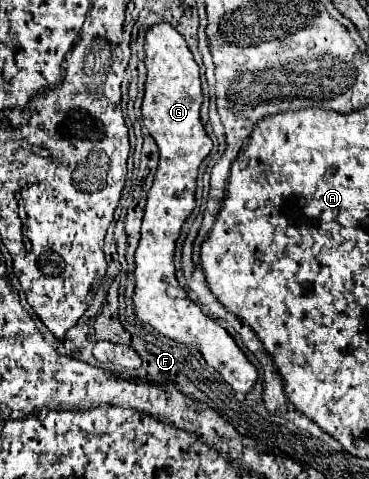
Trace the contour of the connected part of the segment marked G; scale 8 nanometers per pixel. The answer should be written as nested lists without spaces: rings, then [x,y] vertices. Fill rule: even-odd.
[[[154,24],[144,36],[146,50],[146,90],[142,100],[142,118],[150,136],[160,150],[160,164],[154,174],[154,184],[148,192],[142,236],[135,253],[134,268],[134,316],[136,322],[150,324],[156,332],[182,344],[196,346],[206,360],[236,392],[250,392],[258,374],[254,364],[236,346],[234,338],[212,318],[208,318],[200,306],[186,304],[186,294],[176,282],[174,251],[180,236],[182,222],[194,210],[196,176],[202,160],[212,150],[212,140],[200,122],[202,88],[198,64],[186,46],[186,40],[168,24]]]

